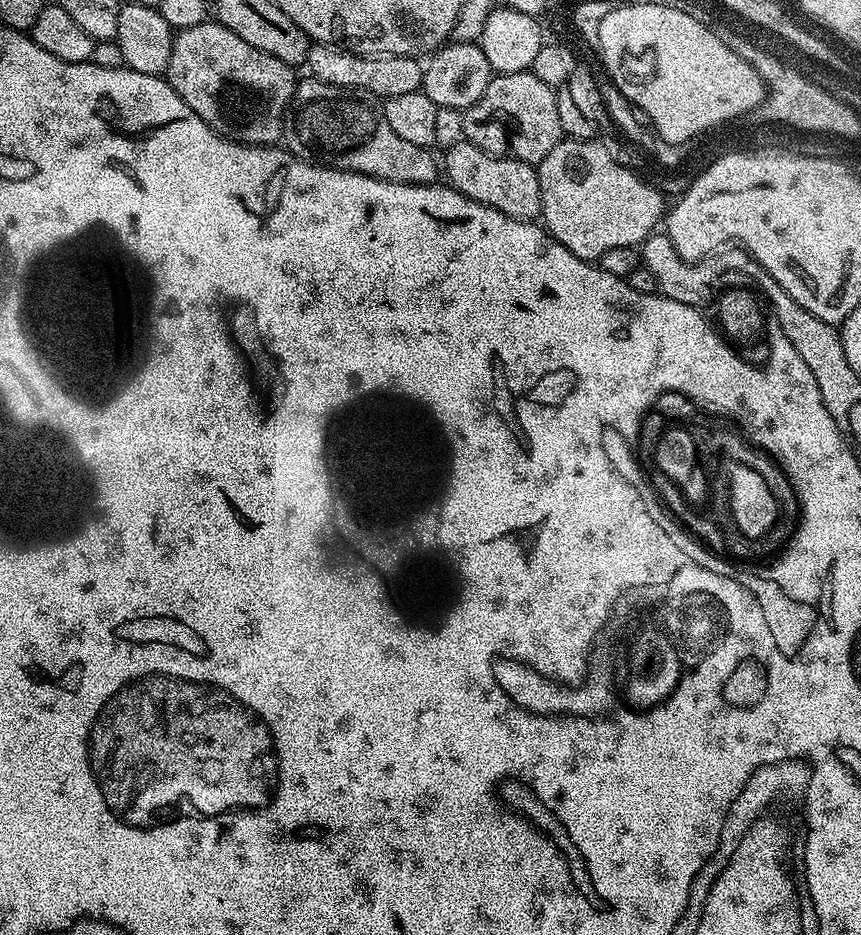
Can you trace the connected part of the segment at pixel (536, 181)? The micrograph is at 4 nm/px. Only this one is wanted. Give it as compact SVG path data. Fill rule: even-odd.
M467 138L450 146L442 156L442 172L448 175L447 183L479 204L490 206L515 220L535 221L540 216L542 190L540 173L533 165L513 158L511 155L492 156L483 152Z

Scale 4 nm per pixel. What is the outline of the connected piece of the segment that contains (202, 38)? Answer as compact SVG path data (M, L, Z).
M218 22L179 29L172 41L166 79L182 102L221 136L238 144L272 146L281 139L288 103L298 83L289 65L254 50Z

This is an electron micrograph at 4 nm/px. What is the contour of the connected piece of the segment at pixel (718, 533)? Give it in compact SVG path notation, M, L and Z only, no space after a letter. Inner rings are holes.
M656 392L636 420L628 456L640 472L640 484L648 488L648 496L656 504L656 512L688 544L696 544L704 556L712 556L716 564L724 564L732 572L768 576L776 564L784 564L784 556L796 548L796 540L804 532L804 520L808 520L804 492L796 488L784 460L772 448L764 448L748 432L744 420L700 404L700 396L684 399L672 394L666 399ZM692 436L700 443L696 456L684 456L692 448Z

